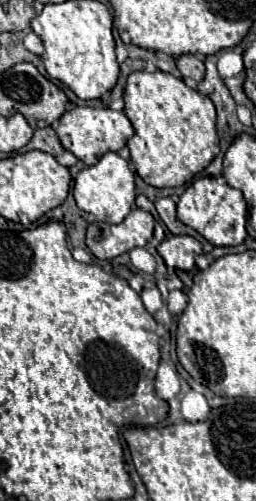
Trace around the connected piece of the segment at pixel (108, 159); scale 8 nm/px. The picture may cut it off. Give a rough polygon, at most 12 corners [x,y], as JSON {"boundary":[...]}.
{"boundary":[[117,153],[79,171],[73,197],[97,221],[123,221],[135,177]]}

